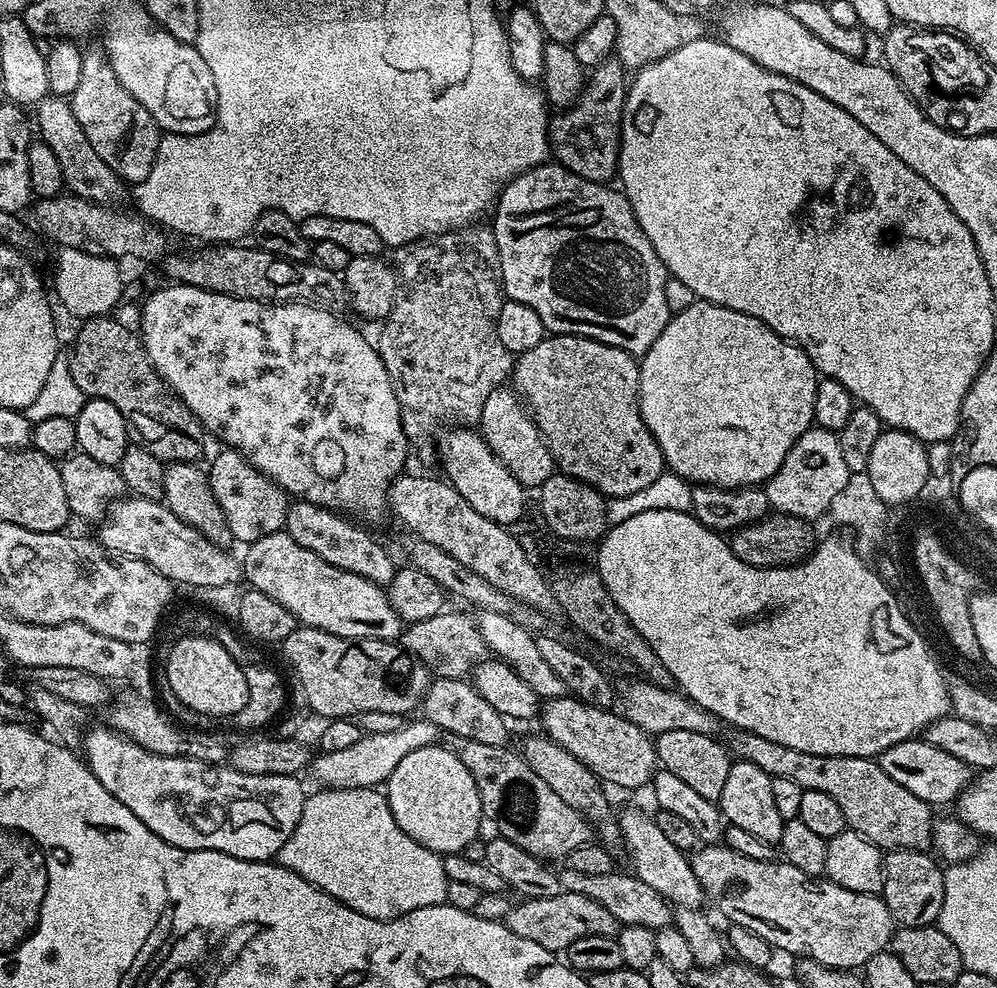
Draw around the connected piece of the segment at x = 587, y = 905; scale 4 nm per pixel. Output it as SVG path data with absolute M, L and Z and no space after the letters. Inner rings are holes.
M563 890L554 898L524 898L513 903L503 923L507 924L511 932L518 934L518 938L526 938L526 942L534 942L537 946L542 946L542 950L557 954L567 953L568 947L578 938L615 936L622 927L614 914L610 914L606 906L598 906L594 898Z

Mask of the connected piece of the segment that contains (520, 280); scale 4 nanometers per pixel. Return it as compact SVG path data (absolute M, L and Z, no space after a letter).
M545 162L518 174L501 188L494 205L496 217L490 221L490 227L498 246L496 263L500 266L500 287L507 299L522 302L522 306L530 306L530 310L534 310L534 314L542 318L549 333L558 336L585 336L606 346L626 350L631 356L640 358L650 350L650 346L654 346L654 338L658 338L658 334L662 334L662 330L668 325L670 313L666 306L666 282L670 273L658 258L654 246L650 246L650 238L646 238L642 226L638 226L630 202L625 198L623 191L613 188L608 184L590 182L559 162Z

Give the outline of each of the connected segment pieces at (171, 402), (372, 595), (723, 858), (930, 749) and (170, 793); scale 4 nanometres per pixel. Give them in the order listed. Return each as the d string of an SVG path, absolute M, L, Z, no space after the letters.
M96 314L80 328L76 341L72 344L72 353L67 353L70 374L74 374L74 382L78 382L78 390L82 390L85 397L111 402L122 414L128 427L128 435L139 447L150 450L154 458L158 458L164 465L195 464L201 458L204 448L188 432L180 429L176 420L193 419L192 411L173 394L168 383L154 370L150 358L144 349L144 342L135 331L132 332L124 324L119 324L108 314Z
M281 530L258 542L247 545L242 555L242 576L251 587L282 602L301 625L321 628L348 640L395 641L402 631L400 615L388 601L388 593L381 585L370 582L353 572L338 570L318 558L318 554L298 546L294 538Z
M727 846L701 847L691 861L707 899L720 907L725 921L754 930L754 934L766 938L773 949L793 952L796 958L817 960L827 968L860 970L866 962L870 962L870 958L874 958L874 954L885 951L891 945L894 921L883 895L858 894L854 890L846 890L846 886L838 886L833 880L802 874L802 870L794 870L794 866L783 862L746 858Z
M923 738L903 740L890 746L890 750L880 753L878 762L882 770L886 770L886 774L898 782L898 786L906 786L910 794L933 806L951 805L970 783L970 769L962 758L954 758L954 754L938 750L938 746L930 746L930 742Z
M104 726L104 728L90 728L91 727L83 733L82 752L86 757L88 769L94 774L94 778L98 778L98 782L102 782L102 786L106 786L106 790L110 790L110 794L114 794L114 798L118 798L118 802L122 802L122 806L126 806L126 810L130 810L134 813L137 818L139 818L139 820L141 820L141 822L155 834L155 836L162 838L168 844L173 844L179 848L185 848L191 852L197 852L198 850L205 848L206 850L221 852L222 854L230 854L234 858L268 862L276 857L278 850L282 850L282 842L286 842L286 838L290 838L290 834L294 834L294 826L298 826L298 818L302 814L302 806L306 799L306 791L304 792L303 786L299 784L301 781L295 776L246 774L231 766L203 764L197 760L191 760L190 758L159 756L156 753L148 752L141 745L136 744L132 738L121 732L117 732L116 729L111 726Z

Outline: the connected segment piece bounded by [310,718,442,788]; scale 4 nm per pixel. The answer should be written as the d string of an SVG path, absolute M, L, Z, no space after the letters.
M423 718L409 719L398 730L386 733L363 734L354 742L354 746L345 746L342 750L320 752L310 760L310 773L317 780L317 785L324 788L376 788L387 785L390 774L394 774L398 762L414 750L431 748L441 739L440 728Z

